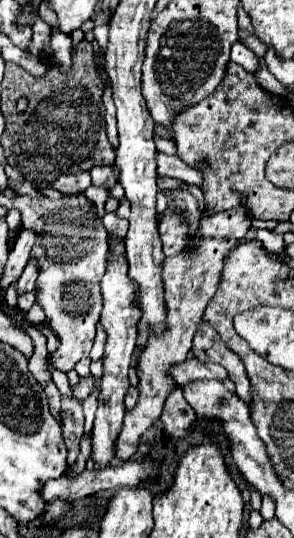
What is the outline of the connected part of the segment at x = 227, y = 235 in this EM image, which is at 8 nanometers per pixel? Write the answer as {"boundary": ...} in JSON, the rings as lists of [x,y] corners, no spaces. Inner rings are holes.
{"boundary":[[[238,205],[228,211],[220,211],[212,217],[202,217],[200,223],[200,235],[194,239],[196,249],[194,251],[182,251],[170,259],[164,259],[162,263],[162,281],[164,281],[164,303],[166,303],[166,329],[158,335],[150,335],[146,341],[146,349],[142,351],[140,363],[138,363],[138,389],[140,399],[134,409],[126,411],[122,431],[116,439],[116,453],[114,457],[128,461],[140,443],[140,437],[148,427],[154,425],[154,421],[162,413],[162,405],[168,397],[168,393],[174,389],[172,379],[166,375],[170,365],[182,363],[188,357],[188,351],[192,347],[194,333],[198,331],[198,325],[202,323],[202,315],[206,309],[206,303],[214,297],[214,291],[218,289],[218,275],[222,271],[224,257],[230,253],[230,249],[238,247],[252,227],[250,223],[250,209],[246,205]]]}

